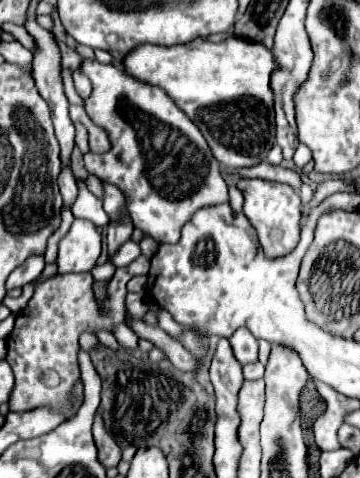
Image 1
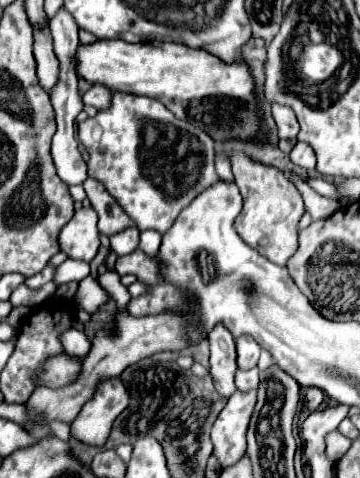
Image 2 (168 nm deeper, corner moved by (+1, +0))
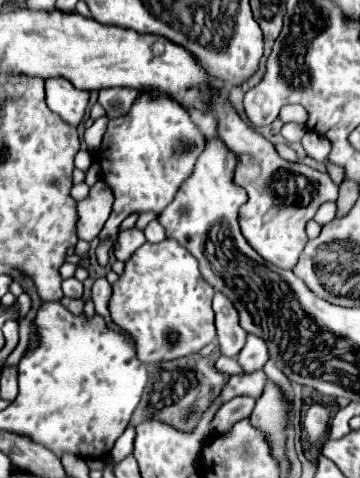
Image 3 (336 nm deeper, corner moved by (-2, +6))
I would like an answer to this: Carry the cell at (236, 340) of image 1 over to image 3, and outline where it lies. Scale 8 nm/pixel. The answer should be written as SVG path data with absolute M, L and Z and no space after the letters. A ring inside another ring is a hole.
M248 334L246 344L242 348L242 352L238 354L238 364L242 366L244 372L254 372L260 370L264 366L264 362L268 360L268 348L266 342L254 334Z

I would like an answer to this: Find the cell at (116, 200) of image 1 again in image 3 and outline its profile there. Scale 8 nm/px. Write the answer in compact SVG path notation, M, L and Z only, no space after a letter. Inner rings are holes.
M138 228L122 230L122 232L118 234L116 244L114 244L114 256L124 262L124 260L128 260L144 242L146 242L146 238L144 238L144 232L142 232L142 230L138 230Z

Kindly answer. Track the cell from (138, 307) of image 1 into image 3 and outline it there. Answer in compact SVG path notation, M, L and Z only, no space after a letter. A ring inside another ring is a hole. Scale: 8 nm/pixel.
M166 238L160 244L150 244L150 242L142 244L126 260L126 270L120 276L120 280L112 286L112 290L114 290L112 302L110 302L112 320L118 326L126 328L136 338L136 354L144 364L160 362L160 360L174 360L174 358L194 354L216 338L214 312L212 312L214 290L202 278L198 270L198 262L188 254L188 250L170 238Z

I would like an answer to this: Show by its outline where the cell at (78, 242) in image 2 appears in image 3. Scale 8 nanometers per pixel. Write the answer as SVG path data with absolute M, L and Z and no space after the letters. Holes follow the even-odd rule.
M98 180L90 188L88 198L84 198L82 202L76 204L76 210L78 210L76 234L78 234L80 240L92 242L98 236L98 232L102 230L104 222L110 216L112 202L114 202L112 190L102 180Z

